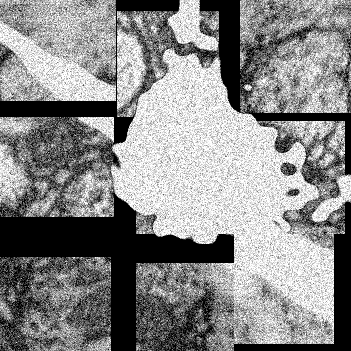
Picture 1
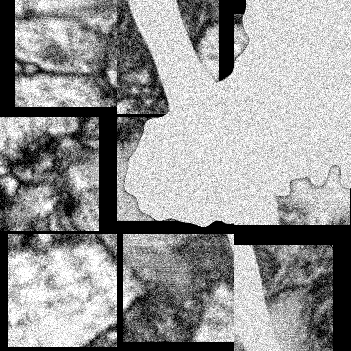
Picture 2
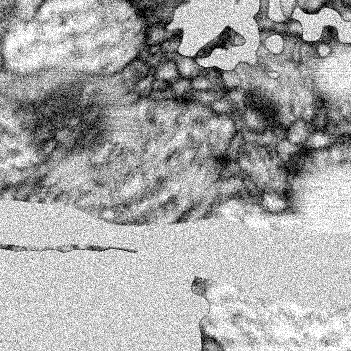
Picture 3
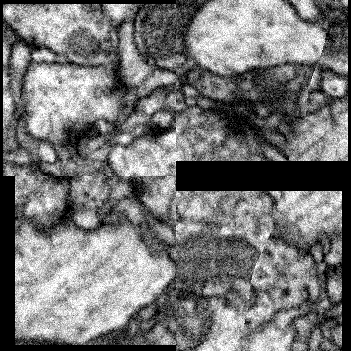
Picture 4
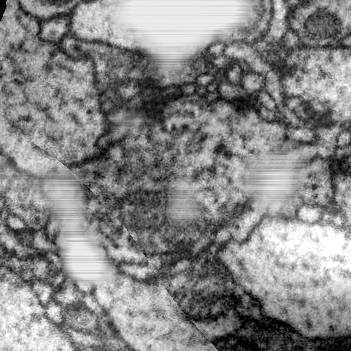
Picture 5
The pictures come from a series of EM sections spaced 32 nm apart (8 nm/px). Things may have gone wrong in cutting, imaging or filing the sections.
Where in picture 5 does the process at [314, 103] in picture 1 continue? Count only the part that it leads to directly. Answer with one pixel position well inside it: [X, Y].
[338, 82]

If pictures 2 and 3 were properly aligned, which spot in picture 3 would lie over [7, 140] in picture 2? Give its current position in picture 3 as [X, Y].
[290, 104]

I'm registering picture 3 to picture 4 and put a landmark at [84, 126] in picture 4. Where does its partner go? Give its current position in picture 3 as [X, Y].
[258, 98]

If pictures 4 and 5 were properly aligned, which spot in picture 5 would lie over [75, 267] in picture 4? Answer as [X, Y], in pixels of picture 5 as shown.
[319, 259]

